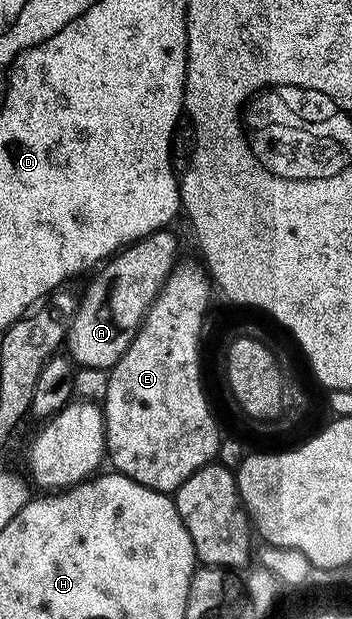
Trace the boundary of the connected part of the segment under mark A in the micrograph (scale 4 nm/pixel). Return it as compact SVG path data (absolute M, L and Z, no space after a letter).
M157 231L121 249L99 270L101 273L89 283L84 297L82 293L66 342L67 356L79 368L113 369L136 338L152 300L178 263L176 237L168 232L172 231Z

